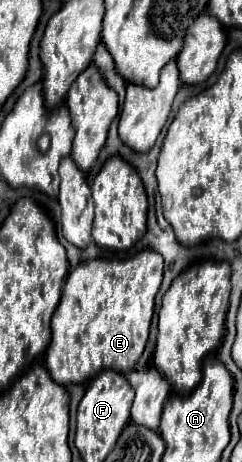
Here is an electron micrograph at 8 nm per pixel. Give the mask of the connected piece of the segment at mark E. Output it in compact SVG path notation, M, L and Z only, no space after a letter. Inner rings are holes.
M151 248L141 250L139 254L123 262L95 258L71 270L61 294L61 302L51 322L53 338L47 350L47 370L51 378L61 386L71 386L87 382L89 378L93 378L93 374L99 374L101 370L117 370L119 374L133 372L137 368L137 362L143 354L149 336L155 294L159 292L161 278L163 278L163 256Z

